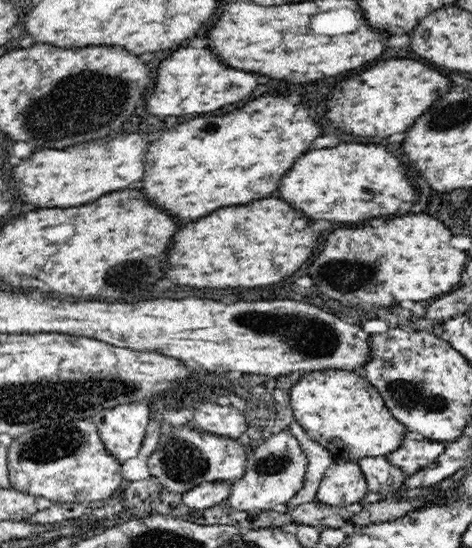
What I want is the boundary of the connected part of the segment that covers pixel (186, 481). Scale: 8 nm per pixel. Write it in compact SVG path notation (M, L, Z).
M187 424L180 429L172 426L172 429L175 429L174 433L158 435L160 444L147 459L150 475L155 477L166 491L181 495L204 483L236 483L245 474L249 455L238 440L197 431Z

